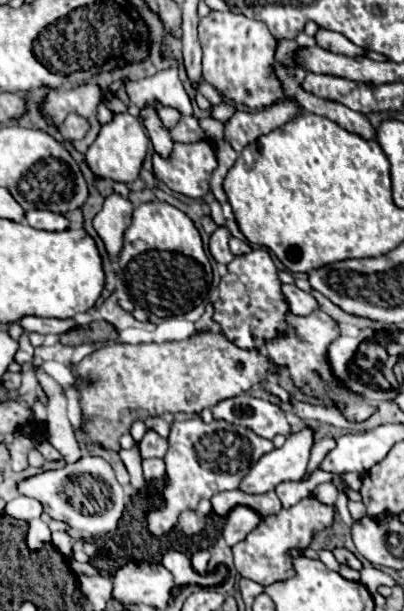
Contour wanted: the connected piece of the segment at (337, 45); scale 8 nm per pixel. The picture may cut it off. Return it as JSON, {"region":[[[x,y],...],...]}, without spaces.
{"region":[[[320,28],[316,32],[316,44],[318,46],[324,46],[326,50],[332,50],[336,54],[364,54],[364,50],[356,44],[352,44],[346,36],[334,32],[334,30],[328,30],[328,28]]]}

